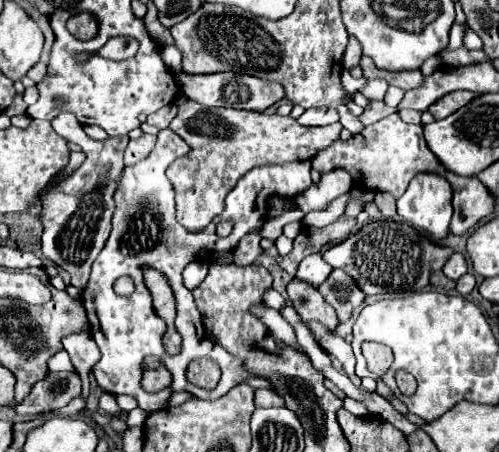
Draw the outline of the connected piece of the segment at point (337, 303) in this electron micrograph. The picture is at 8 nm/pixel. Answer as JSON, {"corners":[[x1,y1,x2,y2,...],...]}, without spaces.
{"corners":[[333,270,331,276,317,286,317,290,335,308,339,322,347,322,351,312,365,300,365,294,359,292,357,284,343,270]]}

